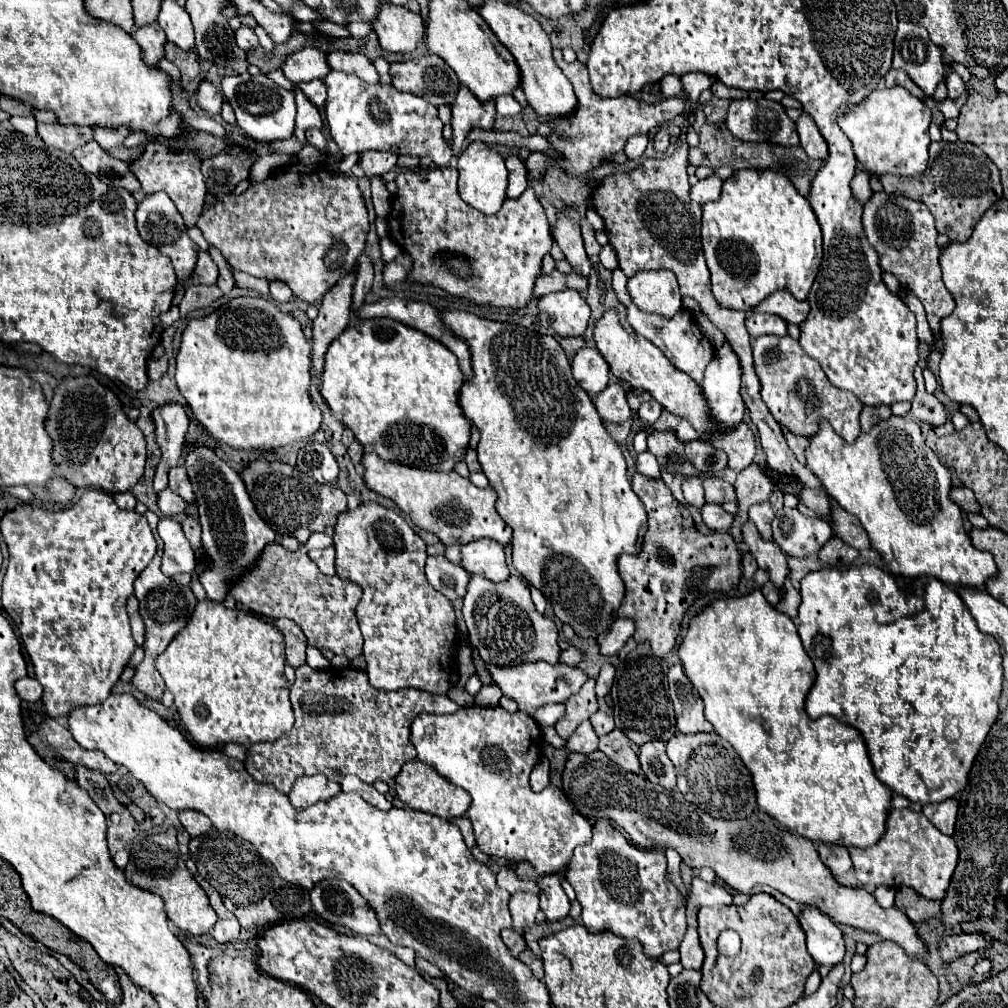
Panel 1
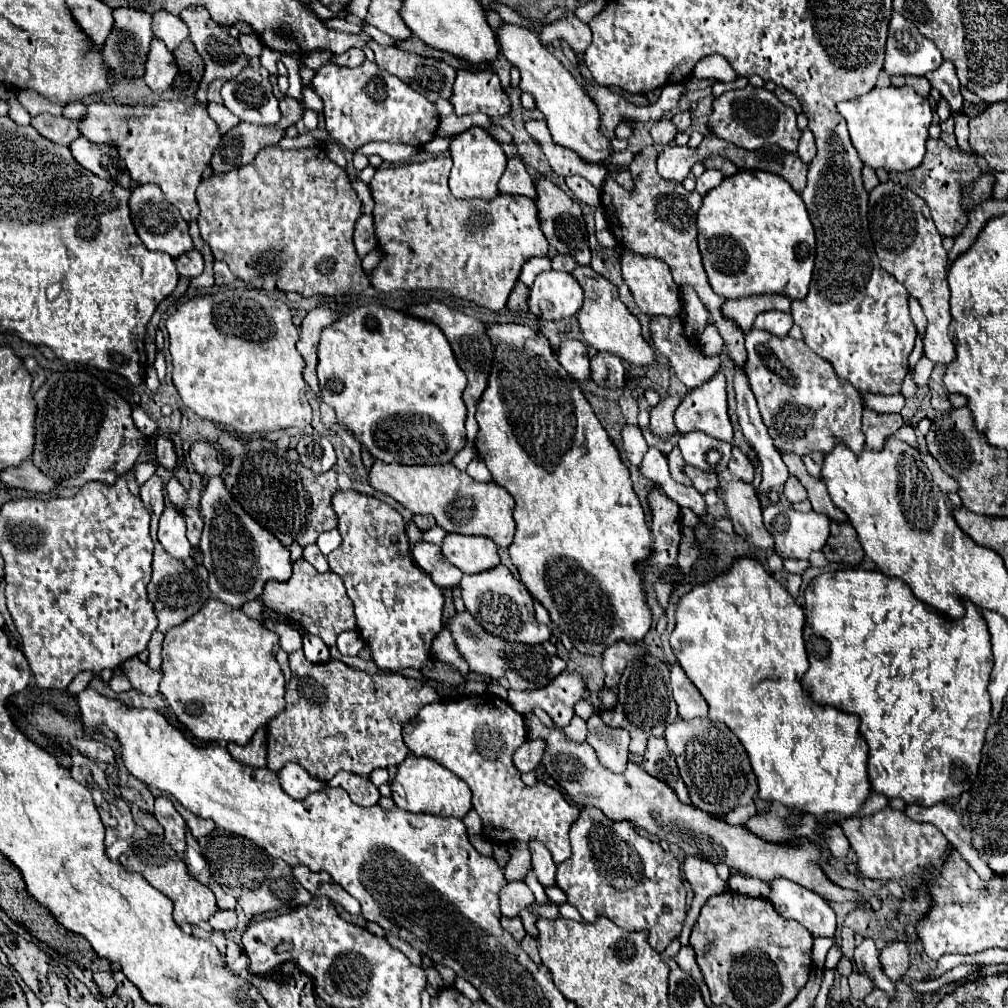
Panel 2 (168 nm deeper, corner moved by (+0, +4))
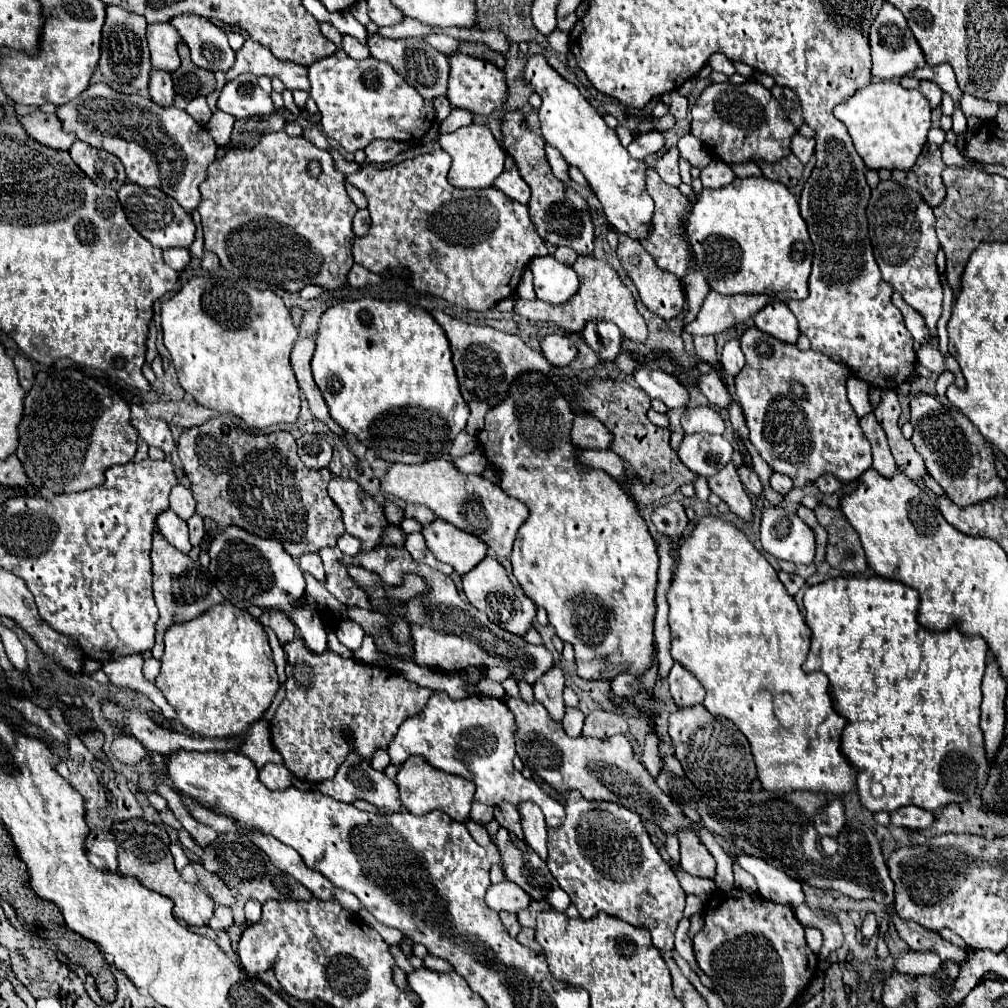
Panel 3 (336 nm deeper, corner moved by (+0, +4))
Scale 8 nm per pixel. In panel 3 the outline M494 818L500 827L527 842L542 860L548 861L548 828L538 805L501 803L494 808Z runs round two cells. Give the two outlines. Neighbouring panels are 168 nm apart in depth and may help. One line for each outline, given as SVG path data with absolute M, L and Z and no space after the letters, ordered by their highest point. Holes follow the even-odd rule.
M527 802L517 806L525 842L539 857L548 861L548 828L538 805Z
M501 803L494 808L494 818L500 827L504 827L510 833L514 833L518 839L525 841L523 834L521 818L516 805L510 803Z

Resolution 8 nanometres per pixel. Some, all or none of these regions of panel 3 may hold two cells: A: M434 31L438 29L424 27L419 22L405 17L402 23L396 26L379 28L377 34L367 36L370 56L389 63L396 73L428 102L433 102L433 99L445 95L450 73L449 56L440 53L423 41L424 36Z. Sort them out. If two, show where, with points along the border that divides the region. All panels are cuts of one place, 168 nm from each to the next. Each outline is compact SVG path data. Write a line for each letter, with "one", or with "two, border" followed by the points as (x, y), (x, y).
A: two, border (376, 34), (391, 38), (422, 38)

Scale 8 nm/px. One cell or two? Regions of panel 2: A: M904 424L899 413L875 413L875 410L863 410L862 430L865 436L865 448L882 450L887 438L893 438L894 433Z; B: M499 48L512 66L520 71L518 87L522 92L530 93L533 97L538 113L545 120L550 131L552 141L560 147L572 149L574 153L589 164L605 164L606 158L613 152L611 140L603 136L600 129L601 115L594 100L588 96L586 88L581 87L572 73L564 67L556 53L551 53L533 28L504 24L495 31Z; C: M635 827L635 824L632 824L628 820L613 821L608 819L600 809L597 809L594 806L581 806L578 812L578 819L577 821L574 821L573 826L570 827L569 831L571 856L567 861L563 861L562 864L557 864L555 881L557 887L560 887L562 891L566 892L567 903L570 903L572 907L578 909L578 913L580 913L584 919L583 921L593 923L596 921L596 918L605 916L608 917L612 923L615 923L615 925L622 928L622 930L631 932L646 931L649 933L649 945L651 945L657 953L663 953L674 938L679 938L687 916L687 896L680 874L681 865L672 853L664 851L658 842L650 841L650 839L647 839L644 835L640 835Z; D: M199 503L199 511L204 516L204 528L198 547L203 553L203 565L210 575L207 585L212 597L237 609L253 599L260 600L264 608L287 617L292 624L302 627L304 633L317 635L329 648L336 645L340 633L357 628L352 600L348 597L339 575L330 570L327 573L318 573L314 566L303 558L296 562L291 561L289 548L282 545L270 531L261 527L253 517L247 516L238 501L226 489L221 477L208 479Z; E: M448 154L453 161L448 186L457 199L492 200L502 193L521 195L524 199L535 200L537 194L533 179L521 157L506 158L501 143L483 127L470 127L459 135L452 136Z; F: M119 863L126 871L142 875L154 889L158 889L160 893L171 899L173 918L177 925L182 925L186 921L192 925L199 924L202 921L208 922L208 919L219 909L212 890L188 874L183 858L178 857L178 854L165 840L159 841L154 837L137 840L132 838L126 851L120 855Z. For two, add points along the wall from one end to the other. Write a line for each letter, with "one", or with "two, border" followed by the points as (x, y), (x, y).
A: one
B: one
C: one
D: two, border (293, 562), (289, 578), (285, 581), (268, 580), (259, 596), (260, 599)
E: two, border (508, 159), (505, 169), (497, 181), (499, 192)
F: one

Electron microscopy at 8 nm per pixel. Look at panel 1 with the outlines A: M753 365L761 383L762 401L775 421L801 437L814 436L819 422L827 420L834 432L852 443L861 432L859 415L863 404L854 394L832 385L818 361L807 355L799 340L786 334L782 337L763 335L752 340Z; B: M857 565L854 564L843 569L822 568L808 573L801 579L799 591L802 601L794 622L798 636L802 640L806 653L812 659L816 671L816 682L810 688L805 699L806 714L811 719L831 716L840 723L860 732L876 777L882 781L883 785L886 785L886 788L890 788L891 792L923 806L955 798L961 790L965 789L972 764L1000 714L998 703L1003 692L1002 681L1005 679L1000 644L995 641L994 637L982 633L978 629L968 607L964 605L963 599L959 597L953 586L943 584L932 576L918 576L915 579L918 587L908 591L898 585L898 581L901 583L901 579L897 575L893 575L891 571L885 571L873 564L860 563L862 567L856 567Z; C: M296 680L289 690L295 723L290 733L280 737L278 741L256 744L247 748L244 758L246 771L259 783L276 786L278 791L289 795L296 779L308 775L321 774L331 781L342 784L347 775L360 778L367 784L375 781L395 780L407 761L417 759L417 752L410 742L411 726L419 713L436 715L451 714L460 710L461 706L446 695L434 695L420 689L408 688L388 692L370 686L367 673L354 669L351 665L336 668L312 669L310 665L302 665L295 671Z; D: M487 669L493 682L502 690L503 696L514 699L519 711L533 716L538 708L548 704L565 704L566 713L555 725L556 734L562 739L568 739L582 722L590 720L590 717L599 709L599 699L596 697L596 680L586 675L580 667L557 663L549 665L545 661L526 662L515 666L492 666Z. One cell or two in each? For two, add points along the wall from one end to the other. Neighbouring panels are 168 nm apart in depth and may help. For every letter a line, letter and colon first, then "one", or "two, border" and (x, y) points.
A: one
B: one
C: one
D: two, border (588, 678), (577, 691), (565, 703)

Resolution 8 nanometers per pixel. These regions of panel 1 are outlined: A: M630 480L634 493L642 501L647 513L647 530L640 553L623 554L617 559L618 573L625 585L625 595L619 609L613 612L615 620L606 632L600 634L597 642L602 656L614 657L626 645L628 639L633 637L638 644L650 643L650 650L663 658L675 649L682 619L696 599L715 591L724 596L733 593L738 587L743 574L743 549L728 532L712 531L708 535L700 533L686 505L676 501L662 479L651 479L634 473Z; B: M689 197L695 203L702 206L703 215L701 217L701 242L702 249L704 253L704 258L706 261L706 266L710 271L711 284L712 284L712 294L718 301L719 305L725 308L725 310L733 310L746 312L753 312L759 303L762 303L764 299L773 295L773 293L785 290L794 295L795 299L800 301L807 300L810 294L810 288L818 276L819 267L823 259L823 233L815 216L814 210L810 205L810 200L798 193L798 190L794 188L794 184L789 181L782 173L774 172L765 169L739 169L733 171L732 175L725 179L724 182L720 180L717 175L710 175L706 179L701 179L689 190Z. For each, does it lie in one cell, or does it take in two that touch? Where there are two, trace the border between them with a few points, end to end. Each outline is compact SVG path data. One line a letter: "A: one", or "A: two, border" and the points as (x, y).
A: two, border (615, 619), (628, 618), (634, 624), (633, 636)
B: two, border (723, 182), (717, 199), (706, 202), (702, 206)

